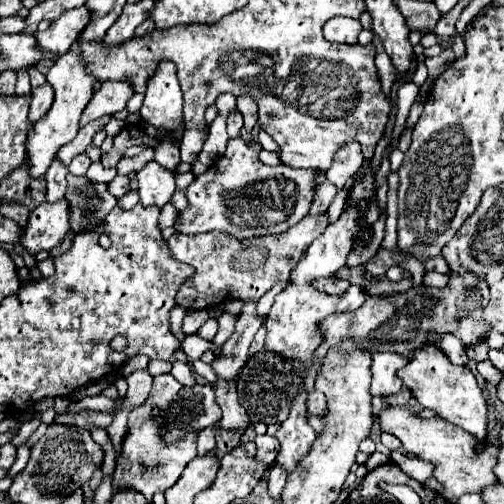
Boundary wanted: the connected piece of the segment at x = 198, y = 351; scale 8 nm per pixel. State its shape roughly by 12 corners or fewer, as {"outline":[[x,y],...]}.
{"outline":[[197,334],[185,336],[181,348],[189,360],[201,358],[213,344]]}

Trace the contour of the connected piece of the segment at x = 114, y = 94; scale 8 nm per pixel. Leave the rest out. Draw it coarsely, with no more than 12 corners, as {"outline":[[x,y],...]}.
{"outline":[[107,80],[89,100],[80,126],[125,110],[129,80]]}

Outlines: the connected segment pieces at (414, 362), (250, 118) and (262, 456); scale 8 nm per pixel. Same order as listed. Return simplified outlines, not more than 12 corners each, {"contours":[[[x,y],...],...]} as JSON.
{"contours":[[[435,342],[397,376],[421,406],[487,436],[487,404],[467,366]],[[250,96],[237,98],[244,128],[251,132],[258,121],[258,107]],[[257,436],[257,460],[273,464],[277,438]]]}

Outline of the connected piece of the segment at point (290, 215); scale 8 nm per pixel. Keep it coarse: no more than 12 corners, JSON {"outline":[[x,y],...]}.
{"outline":[[229,140],[189,184],[177,232],[283,234],[321,170],[265,166]]}

